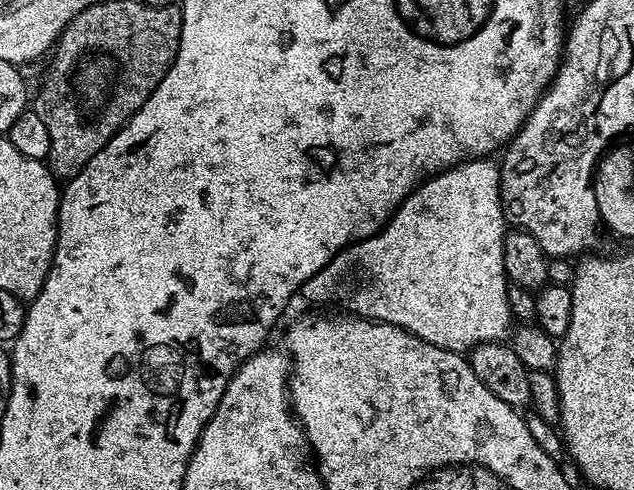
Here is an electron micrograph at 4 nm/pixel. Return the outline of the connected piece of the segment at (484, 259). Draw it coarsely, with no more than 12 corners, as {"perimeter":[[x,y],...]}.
{"perimeter":[[465,160],[319,270],[353,315],[449,352],[505,341],[502,174]]}

